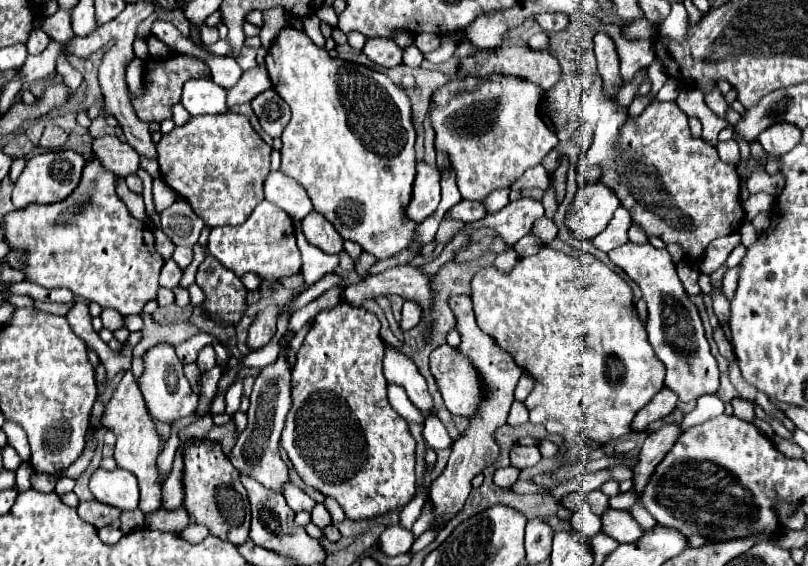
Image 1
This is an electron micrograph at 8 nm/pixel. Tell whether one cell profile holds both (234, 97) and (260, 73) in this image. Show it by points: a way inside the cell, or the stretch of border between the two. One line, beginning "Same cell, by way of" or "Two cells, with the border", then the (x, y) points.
Same cell, by way of (236, 93)

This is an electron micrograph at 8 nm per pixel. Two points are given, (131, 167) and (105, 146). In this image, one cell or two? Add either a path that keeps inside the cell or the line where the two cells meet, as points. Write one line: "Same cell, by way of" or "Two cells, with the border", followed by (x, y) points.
Same cell, by way of (118, 155)

